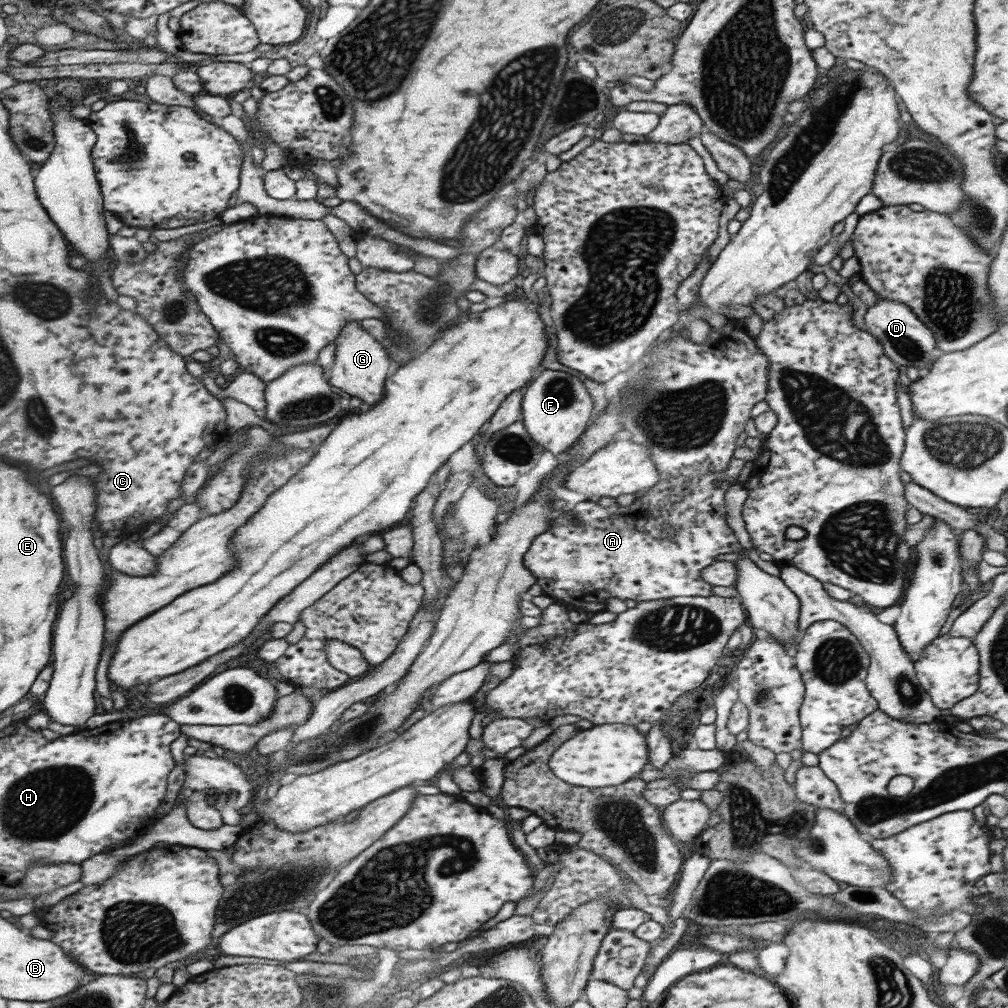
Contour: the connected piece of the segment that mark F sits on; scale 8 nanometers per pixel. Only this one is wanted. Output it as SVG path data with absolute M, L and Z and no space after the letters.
M543 369L527 382L520 402L522 425L533 442L557 456L586 431L591 416L591 397L577 377L562 371Z

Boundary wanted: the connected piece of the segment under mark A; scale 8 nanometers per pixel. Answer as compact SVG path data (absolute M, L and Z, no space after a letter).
M724 471L659 480L626 507L615 503L602 508L589 500L579 502L572 510L557 513L549 522L549 530L533 538L523 567L535 577L534 583L541 587L543 595L571 604L577 610L589 611L581 604L606 602L608 598L637 602L712 595L712 586L700 579L700 571L711 566L720 554L743 552L725 521L724 495L731 485L725 481Z

